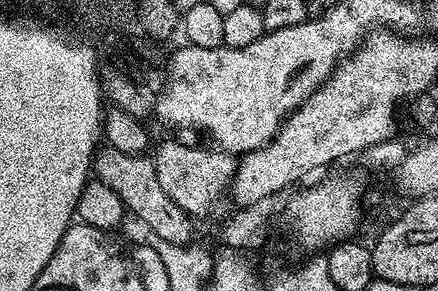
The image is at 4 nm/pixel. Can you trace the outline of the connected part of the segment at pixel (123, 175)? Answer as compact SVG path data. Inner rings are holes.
M105 145L93 156L92 170L95 178L103 181L103 185L108 185L115 189L115 193L119 193L119 197L125 202L126 212L132 218L134 215L139 222L146 223L153 237L182 245L192 240L189 238L193 235L194 220L186 211L179 209L179 205L175 205L175 201L171 201L171 197L167 197L167 192L160 187L159 177L155 177L152 158L144 154L129 155Z

